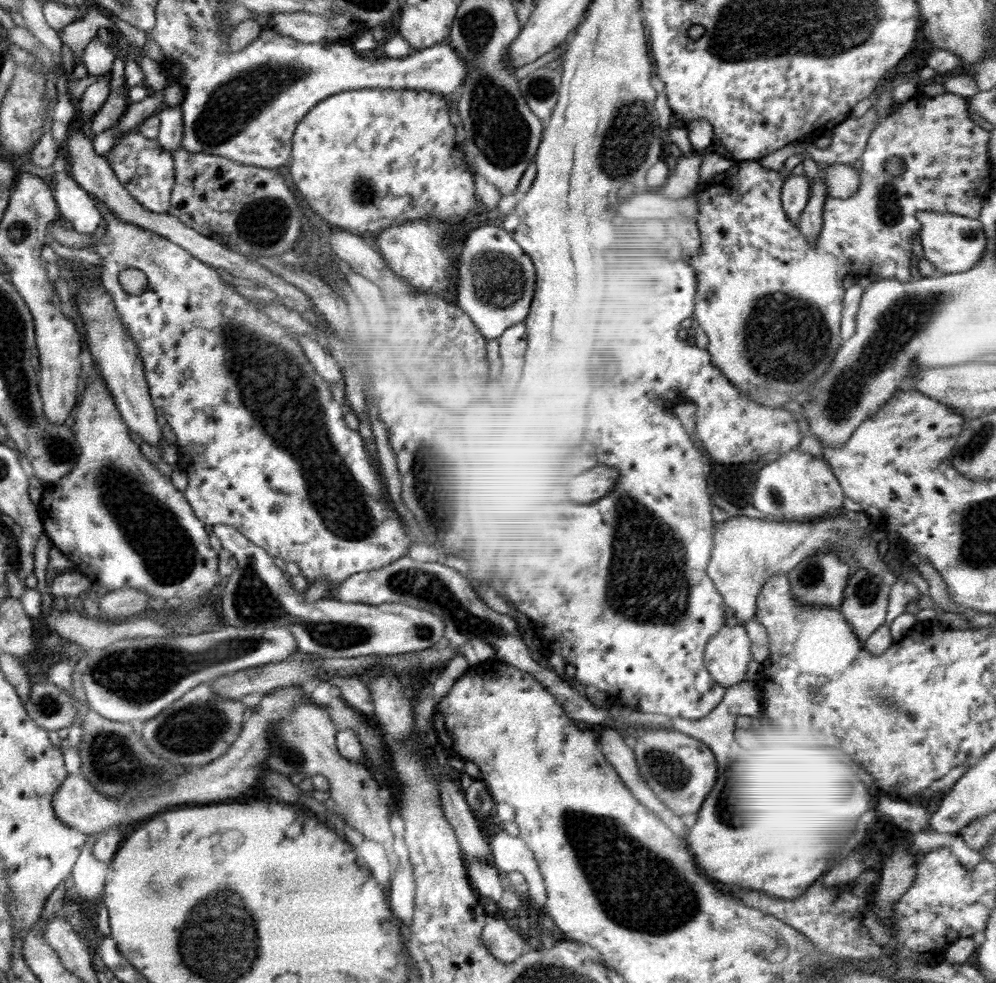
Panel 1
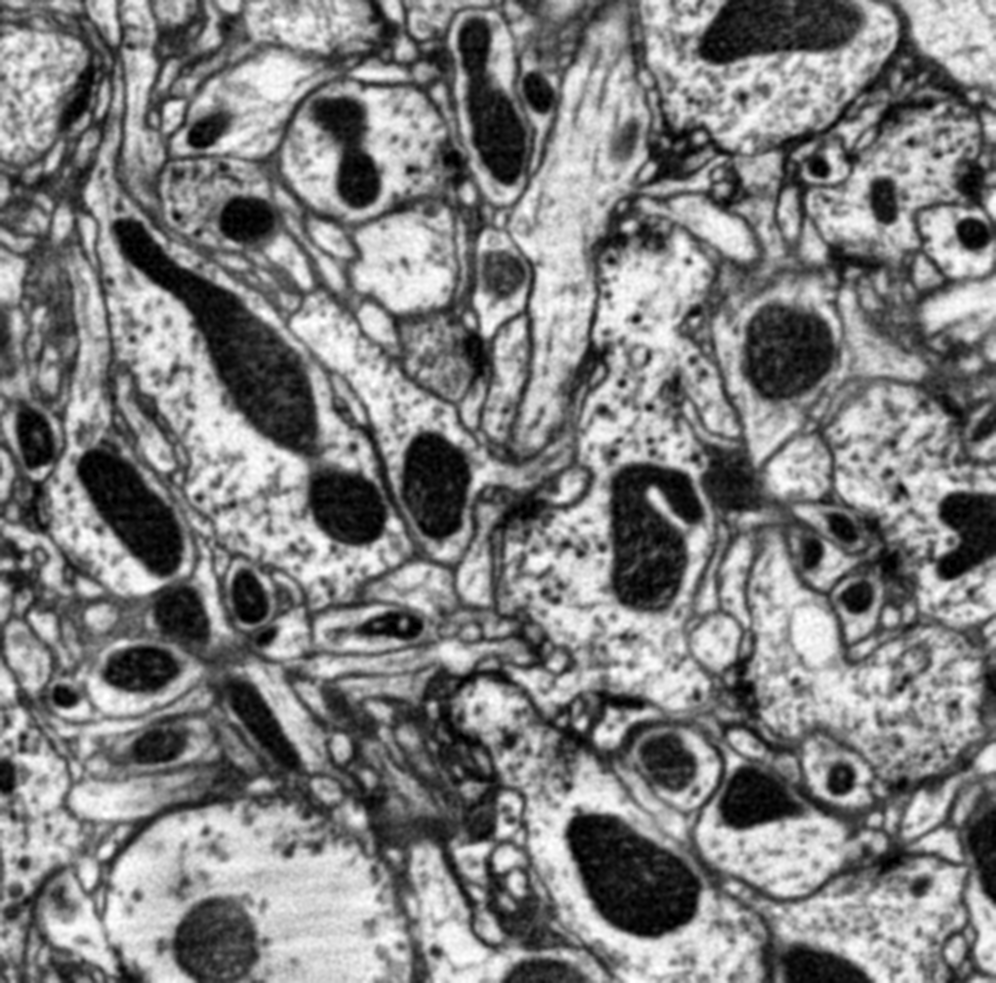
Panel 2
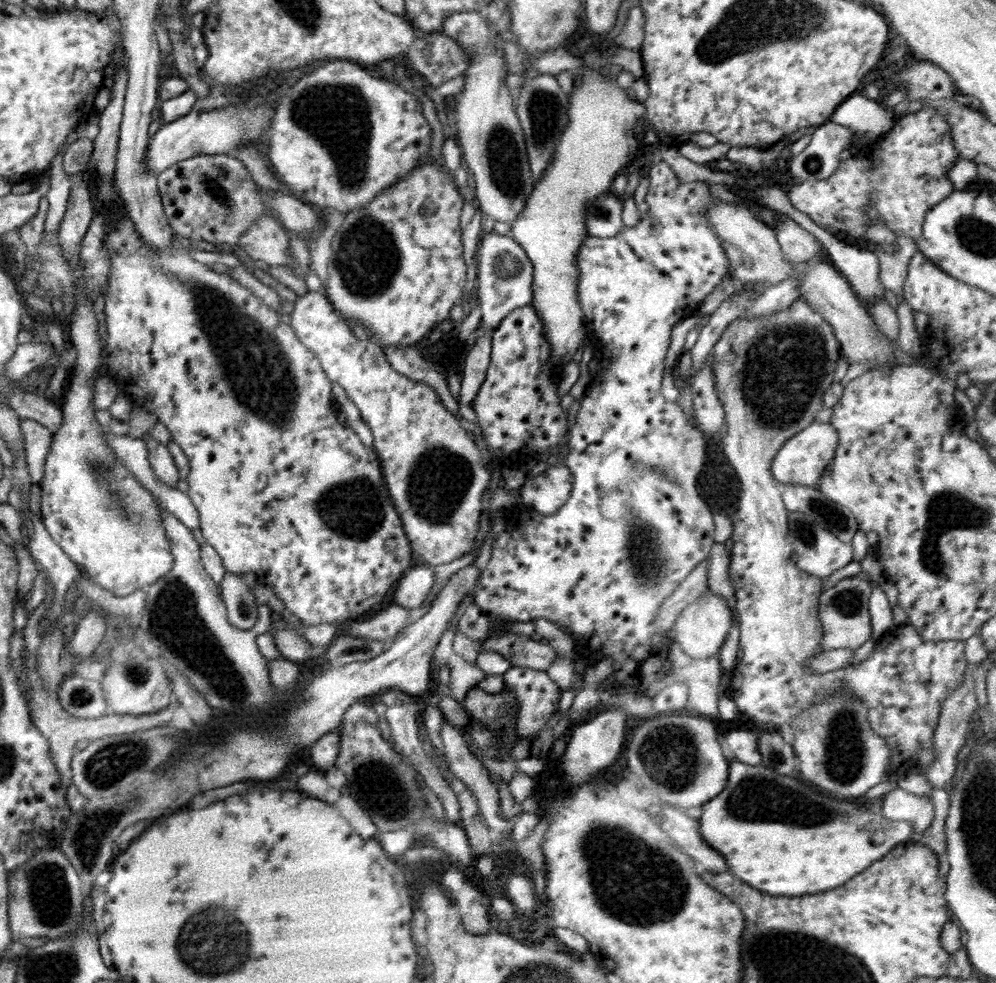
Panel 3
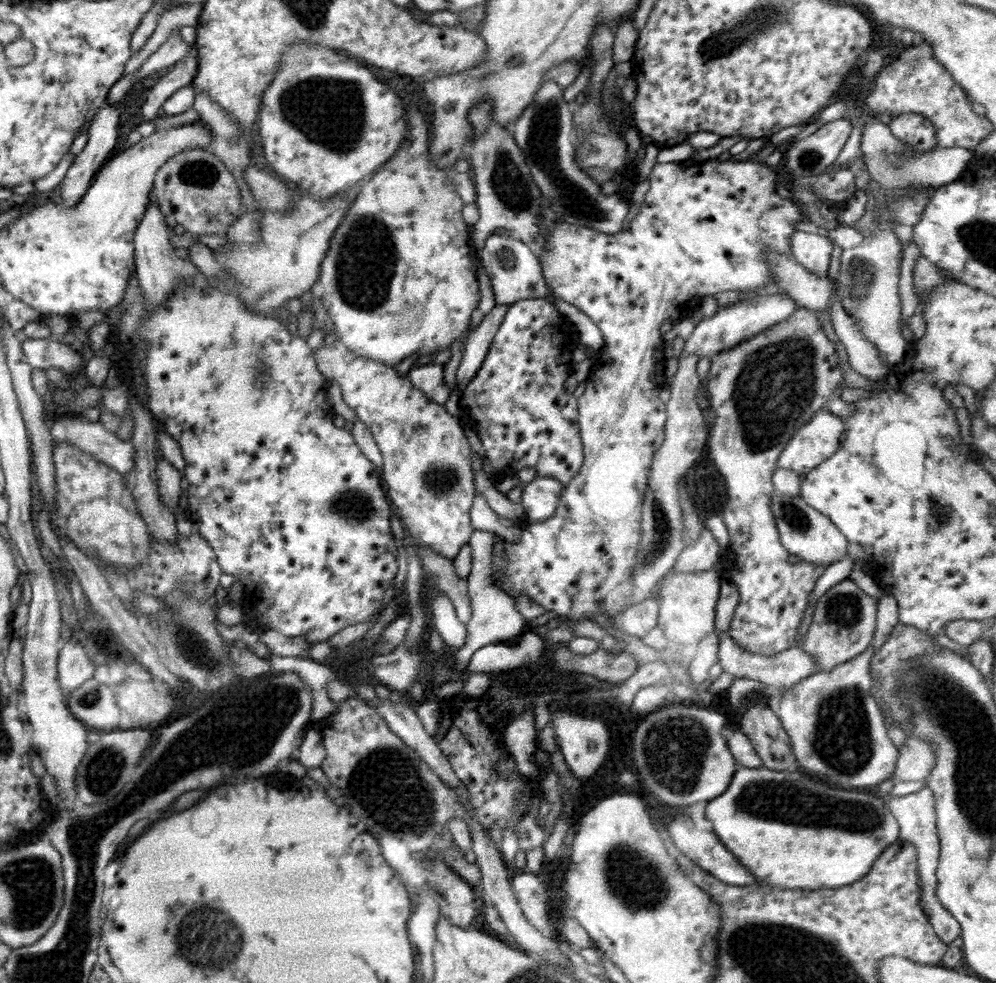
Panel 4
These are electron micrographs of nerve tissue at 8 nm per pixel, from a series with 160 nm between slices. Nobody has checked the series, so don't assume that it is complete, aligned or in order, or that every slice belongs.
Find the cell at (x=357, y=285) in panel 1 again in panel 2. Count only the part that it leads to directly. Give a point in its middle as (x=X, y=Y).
(x=377, y=325)

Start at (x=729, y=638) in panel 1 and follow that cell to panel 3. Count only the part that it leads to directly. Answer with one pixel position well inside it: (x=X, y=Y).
(x=702, y=628)

